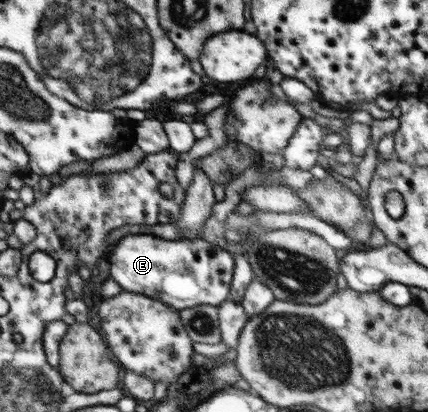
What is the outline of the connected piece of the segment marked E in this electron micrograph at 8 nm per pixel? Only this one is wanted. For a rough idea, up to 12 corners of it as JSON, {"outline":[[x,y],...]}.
{"outline":[[123,236],[109,275],[178,310],[218,307],[234,258],[203,238]]}

